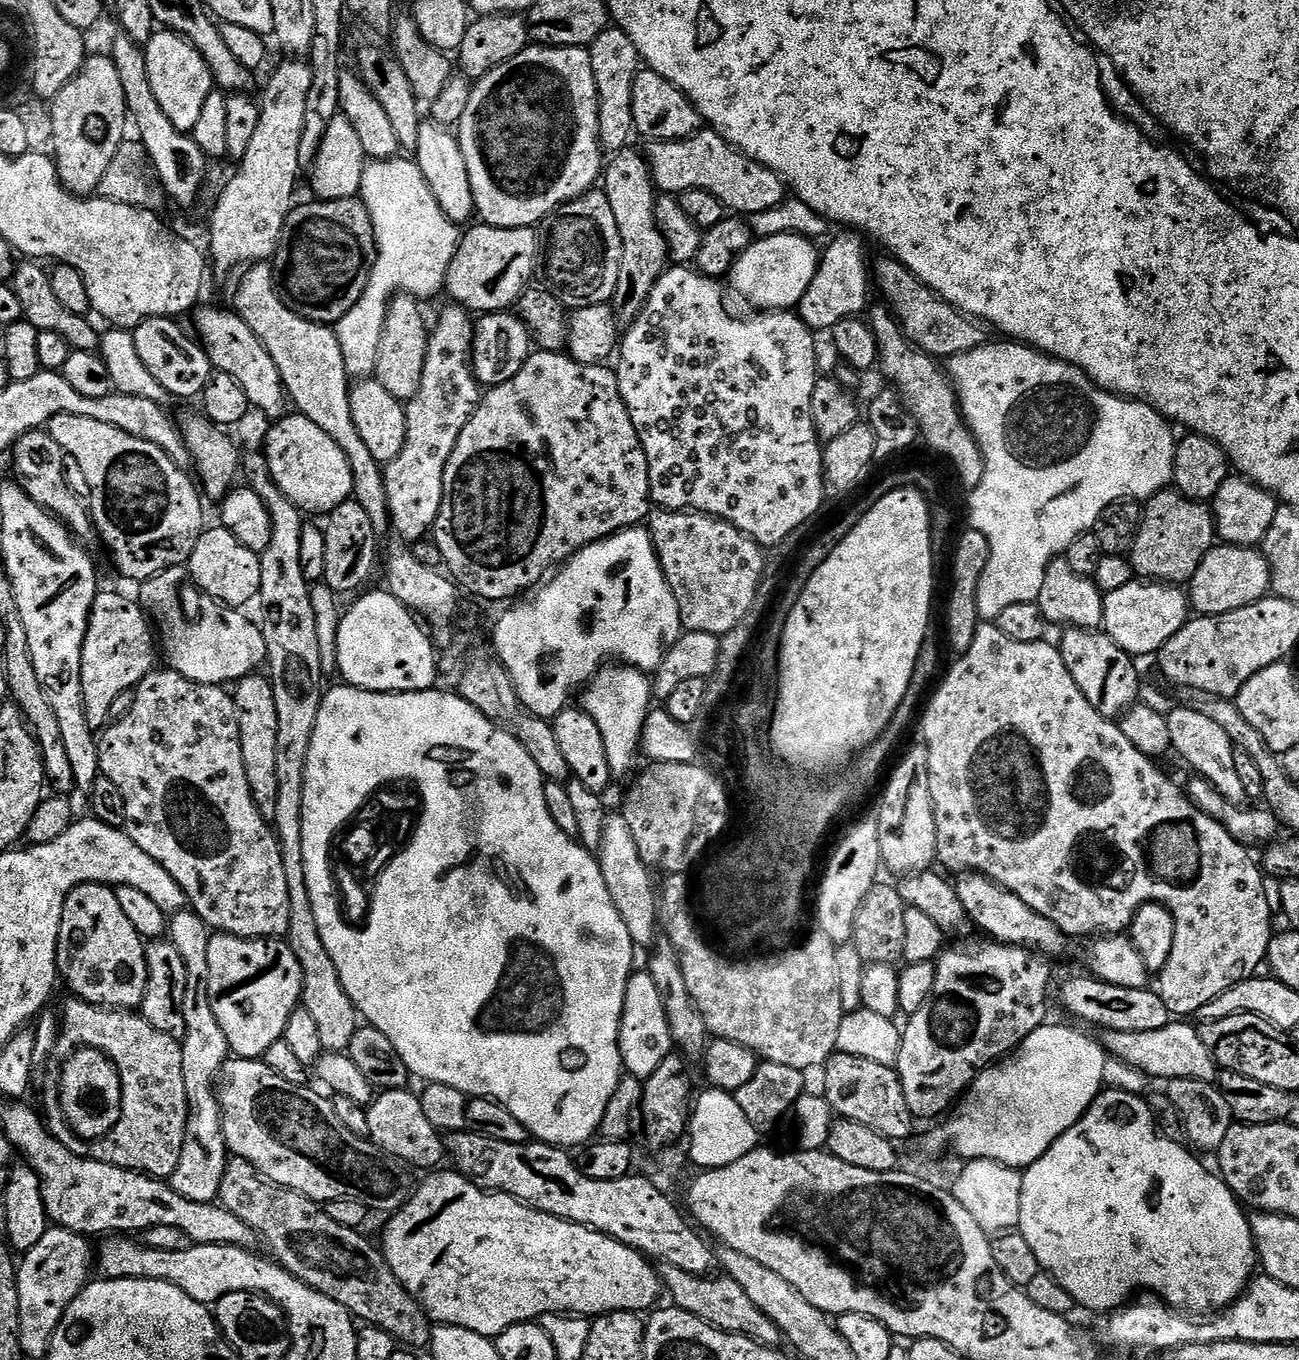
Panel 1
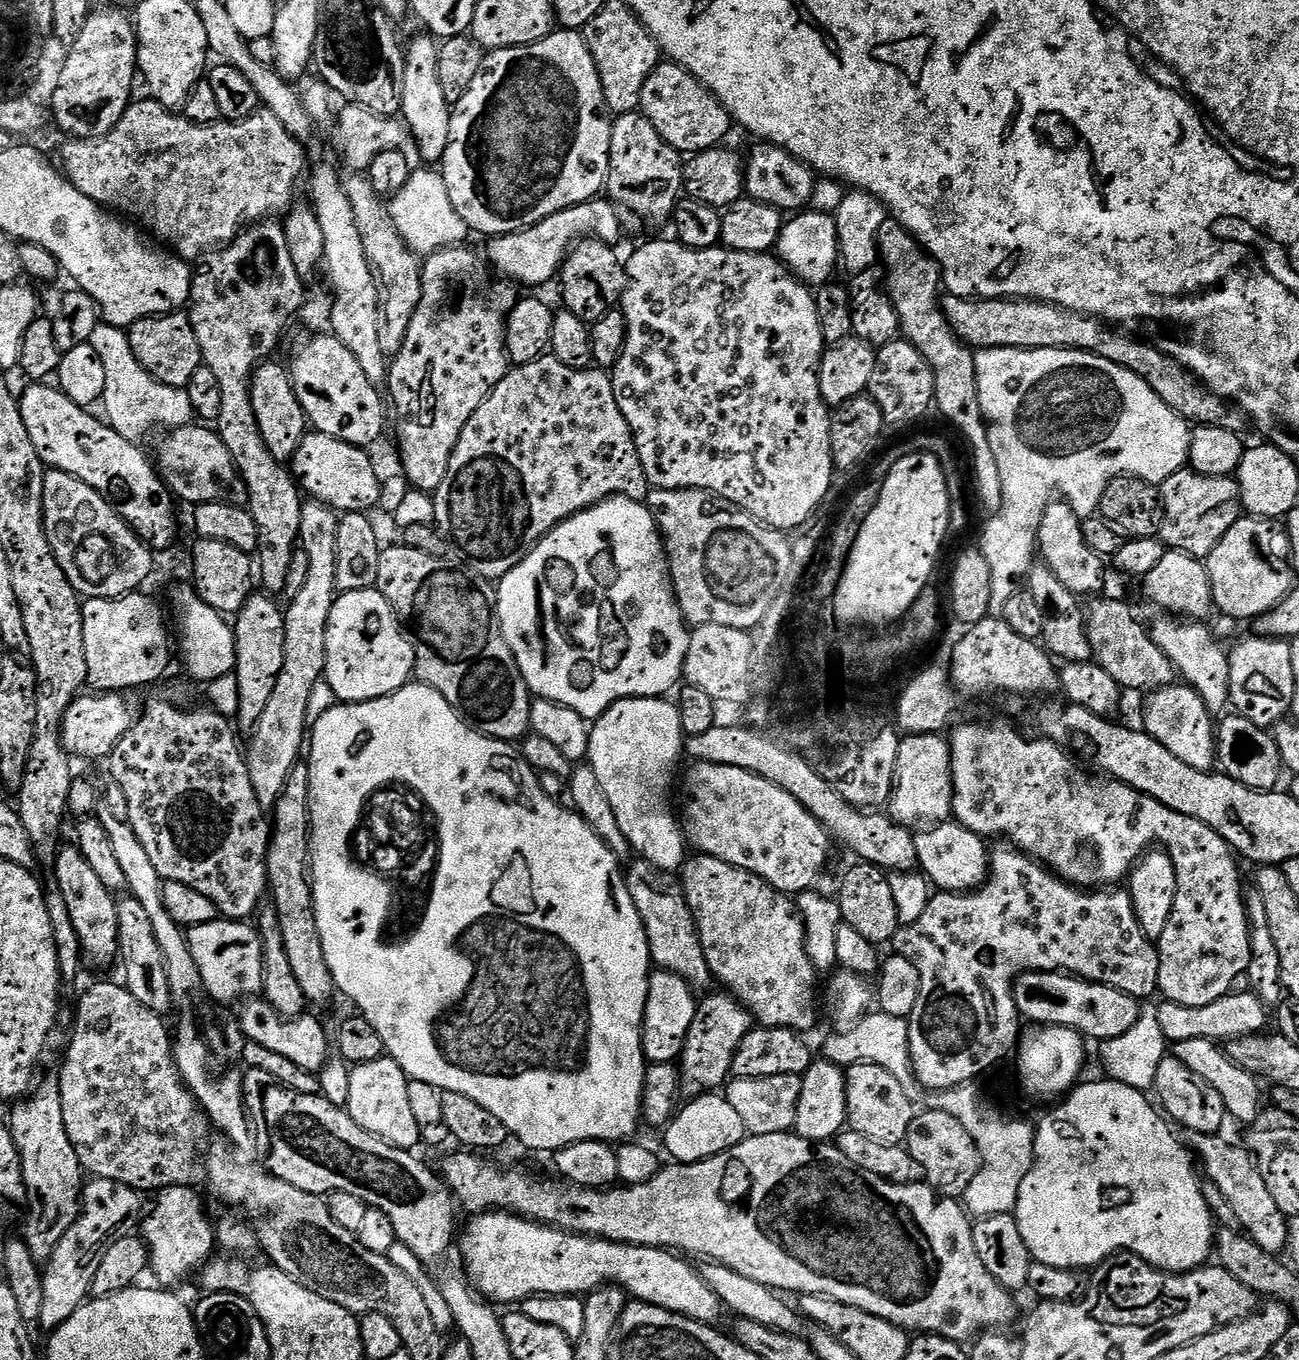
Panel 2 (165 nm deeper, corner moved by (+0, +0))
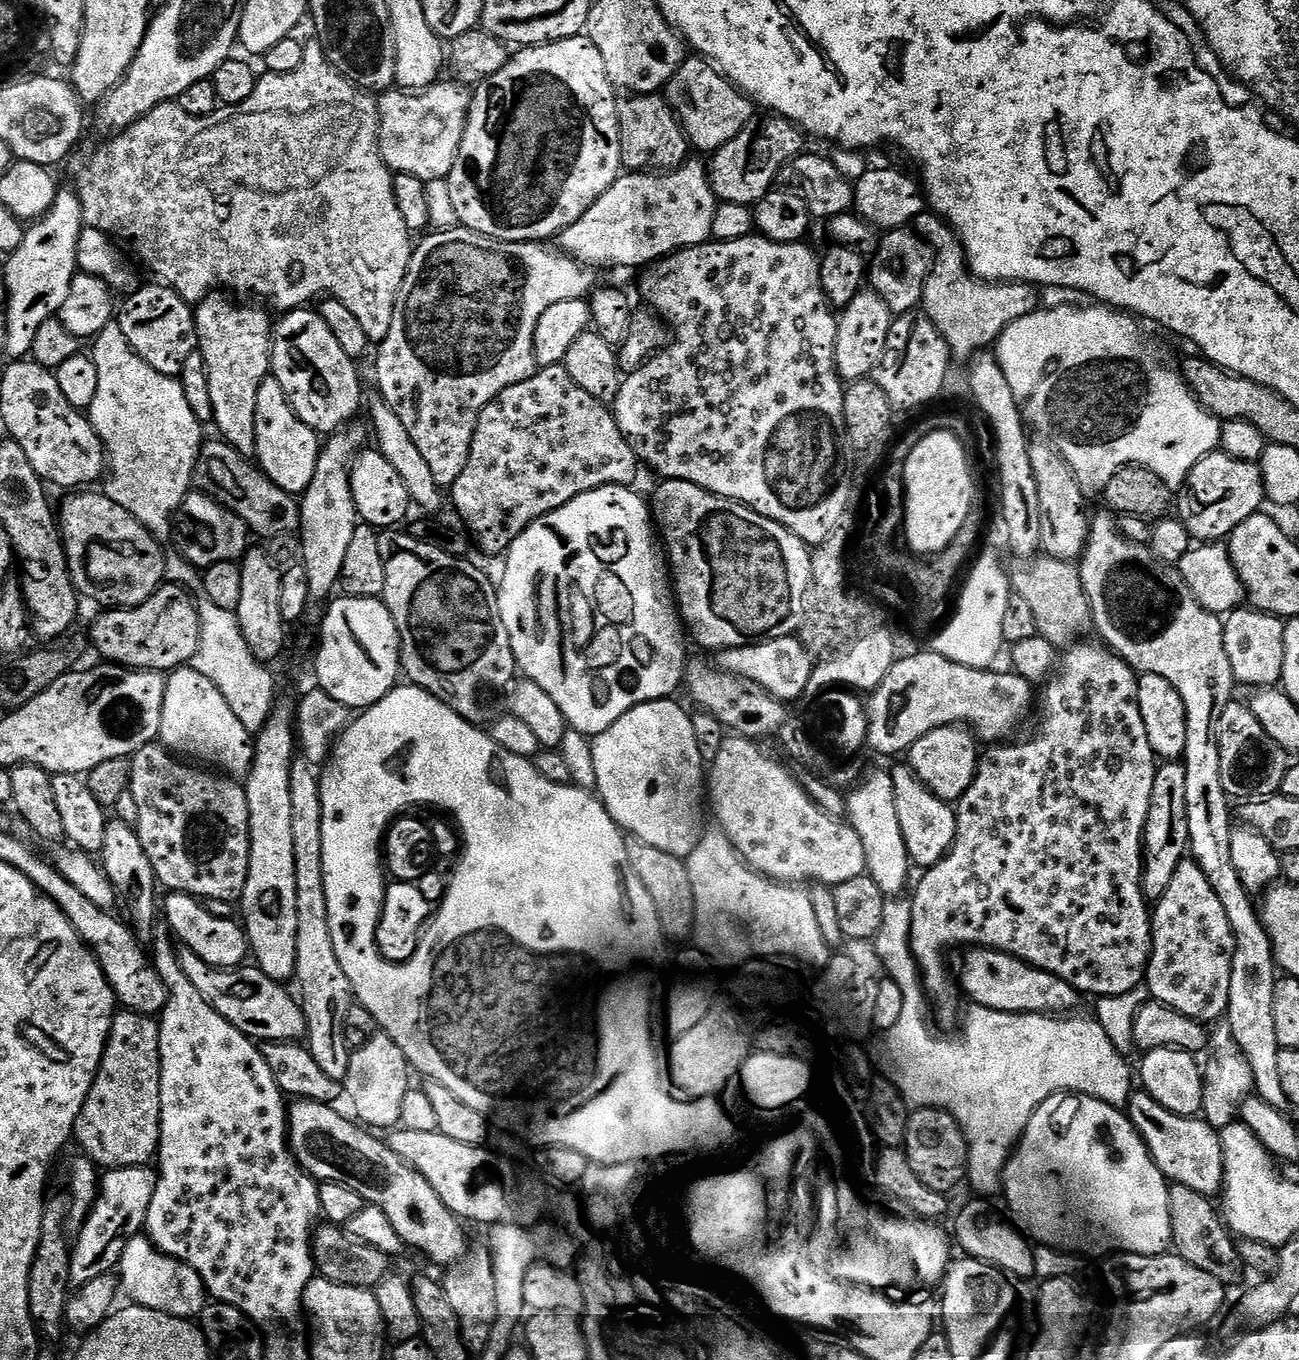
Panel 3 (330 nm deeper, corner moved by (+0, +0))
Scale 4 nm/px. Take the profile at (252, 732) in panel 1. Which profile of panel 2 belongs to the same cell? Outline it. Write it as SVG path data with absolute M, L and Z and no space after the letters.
M253 594L242 606L242 610L235 613L234 631L236 634L236 667L234 675L238 682L238 714L235 719L241 729L255 729L256 723L266 711L270 702L274 685L278 683L278 674L282 674L282 662L286 658L286 626L284 625L284 608L276 605L271 595Z

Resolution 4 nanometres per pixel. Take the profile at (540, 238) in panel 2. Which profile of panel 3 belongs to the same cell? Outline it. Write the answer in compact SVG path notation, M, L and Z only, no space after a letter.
M695 158L665 171L661 174L656 170L632 170L621 174L606 194L578 218L566 230L562 230L558 237L559 251L573 256L585 266L593 269L600 268L636 268L643 269L649 264L656 263L669 256L671 252L681 252L684 248L693 248L699 244L707 244L713 239L712 226L718 201L714 190L708 181L708 169L703 163L699 164Z

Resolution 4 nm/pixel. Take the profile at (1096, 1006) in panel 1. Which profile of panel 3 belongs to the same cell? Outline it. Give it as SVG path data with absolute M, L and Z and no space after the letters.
M972 946L967 949L960 964L959 981L965 993L976 999L975 1003L984 1008L1003 1012L1043 1012L1045 1014L1068 1014L1079 1000L1081 993L1070 982L1011 956L1008 952L997 952L995 948Z

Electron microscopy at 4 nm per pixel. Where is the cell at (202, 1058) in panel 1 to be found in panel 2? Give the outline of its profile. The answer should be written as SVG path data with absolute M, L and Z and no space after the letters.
M188 1186L164 1188L155 1193L156 1209L143 1217L142 1239L148 1246L150 1272L156 1275L157 1285L176 1286L172 1284L182 1283L191 1272L192 1275L199 1273L213 1255L212 1246L214 1248L216 1244L214 1228L212 1232L204 1208L192 1191Z

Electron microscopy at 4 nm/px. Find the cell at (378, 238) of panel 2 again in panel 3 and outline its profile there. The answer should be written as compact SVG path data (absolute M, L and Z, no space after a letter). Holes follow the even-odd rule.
M318 42L305 43L302 66L298 66L298 70L290 70L290 74L268 72L261 75L254 86L254 94L250 94L246 102L221 106L209 116L186 114L186 110L182 110L178 102L159 104L123 132L117 132L109 137L109 140L85 164L80 164L76 168L74 191L82 202L84 223L89 228L105 232L121 245L128 244L127 251L129 253L132 251L156 275L153 277L159 283L173 288L187 304L195 306L217 290L224 290L220 288L233 288L244 296L257 296L260 300L269 300L277 308L277 313L283 314L291 312L293 308L311 305L312 299L315 301L321 294L327 294L342 302L342 306L346 306L354 313L354 318L358 318L362 330L366 330L369 342L379 342L386 338L386 334L390 334L390 318L394 318L396 295L404 285L406 270L410 266L410 258L414 251L414 236L406 230L406 222L402 222L398 202L394 202L392 185L394 173L388 169L380 153L380 106L377 97L352 84L342 73L334 70L334 66L326 58L324 47ZM314 170L322 170L318 172L322 174L322 178L328 176L328 172L332 176L332 172L338 170L338 178L332 178L330 188L326 188L330 200L326 202L324 194L320 194L322 208L314 208L314 214L300 214L300 220L290 218L290 230L270 230L270 228L254 230L254 226L248 224L248 192L258 192L258 188L270 190L272 182L278 182L278 172L288 174L288 178L292 178L292 172L296 172L296 184L306 184L314 180Z

